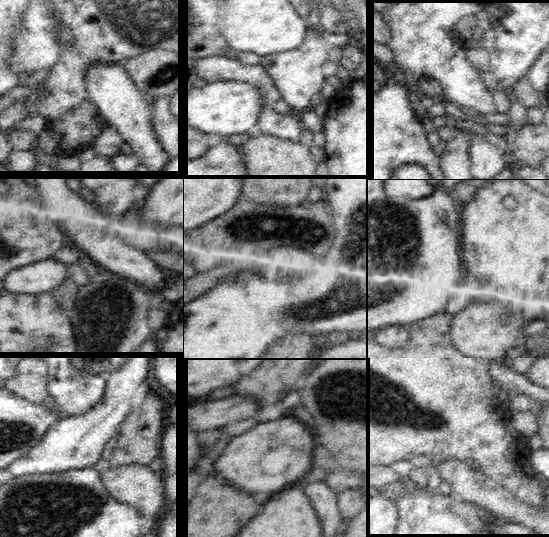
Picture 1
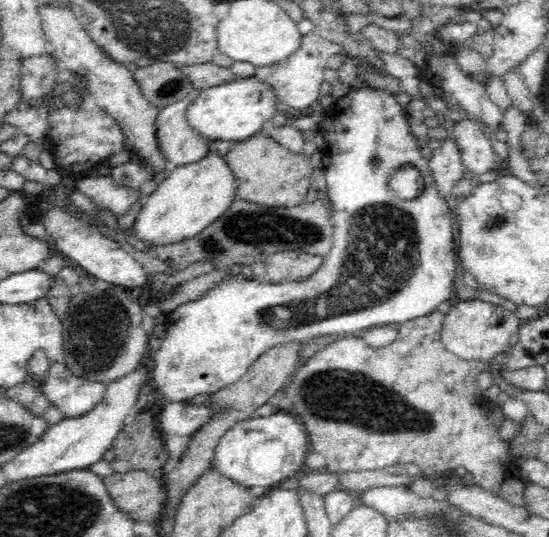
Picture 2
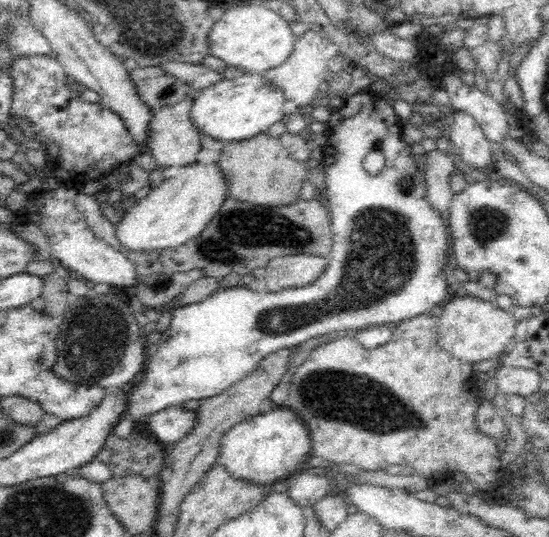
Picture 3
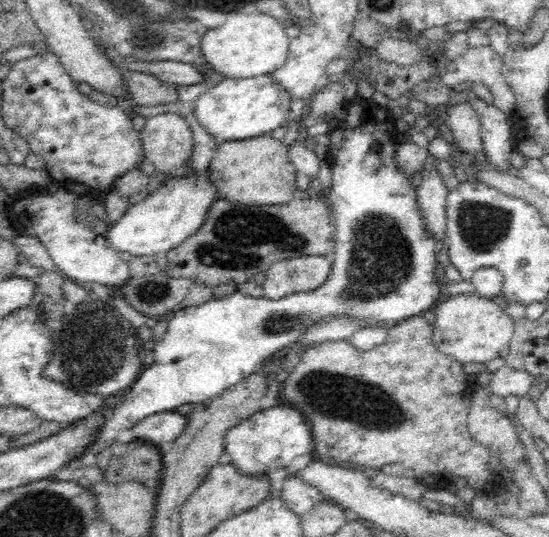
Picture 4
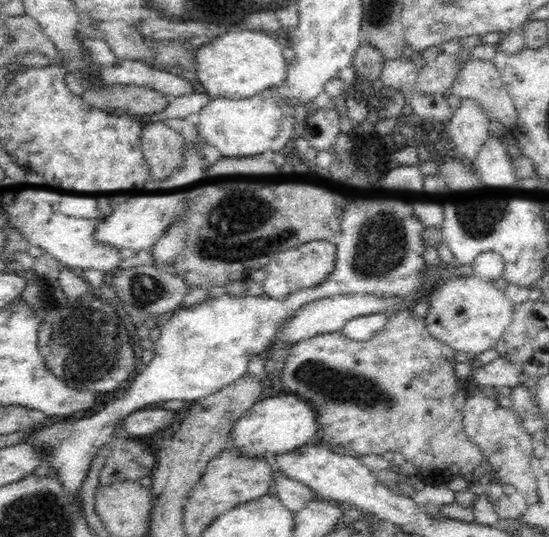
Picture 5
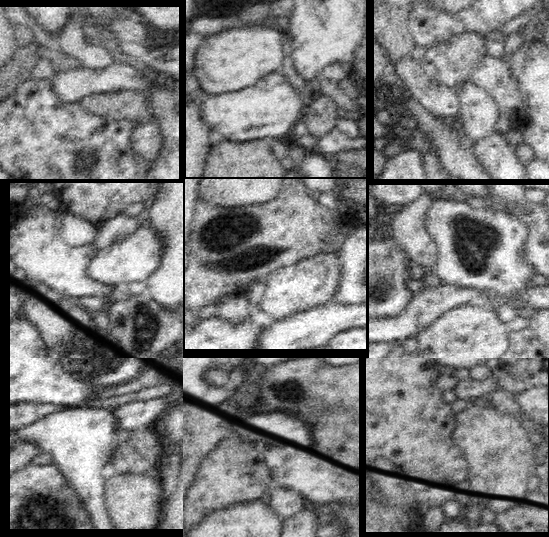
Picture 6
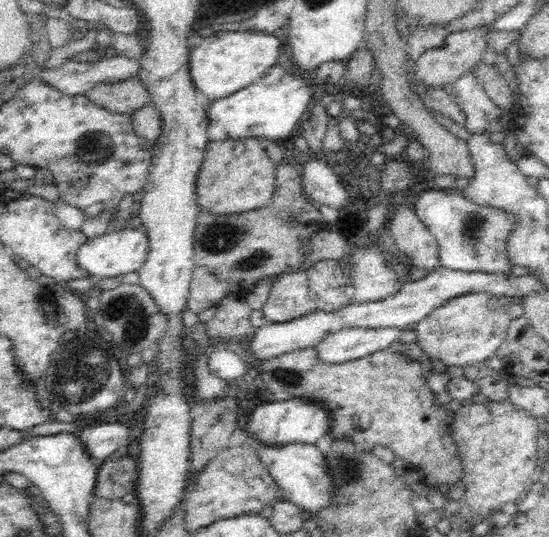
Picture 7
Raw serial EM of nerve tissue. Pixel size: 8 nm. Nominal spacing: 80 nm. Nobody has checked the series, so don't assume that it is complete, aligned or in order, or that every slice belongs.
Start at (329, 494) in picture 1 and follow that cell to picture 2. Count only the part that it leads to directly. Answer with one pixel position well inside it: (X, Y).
(320, 530)

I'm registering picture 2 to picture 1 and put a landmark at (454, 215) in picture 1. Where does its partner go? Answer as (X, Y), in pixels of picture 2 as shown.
(456, 215)

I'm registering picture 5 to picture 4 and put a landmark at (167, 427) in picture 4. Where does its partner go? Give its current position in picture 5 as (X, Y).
(167, 421)

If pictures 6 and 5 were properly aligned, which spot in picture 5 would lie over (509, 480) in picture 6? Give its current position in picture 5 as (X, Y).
(514, 473)

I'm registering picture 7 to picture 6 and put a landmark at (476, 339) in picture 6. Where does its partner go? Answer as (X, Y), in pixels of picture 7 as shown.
(477, 326)

